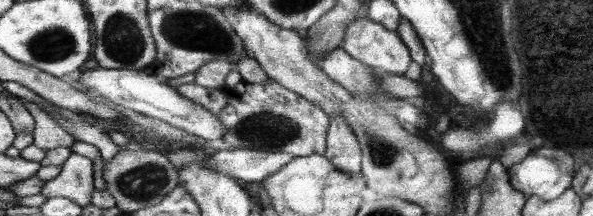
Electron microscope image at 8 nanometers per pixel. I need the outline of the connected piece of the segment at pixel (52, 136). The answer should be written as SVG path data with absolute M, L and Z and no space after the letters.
M21 99L28 111L36 119L34 124L33 144L40 149L49 150L55 147L70 147L74 139L62 125L59 125L48 113L44 113L34 101Z

